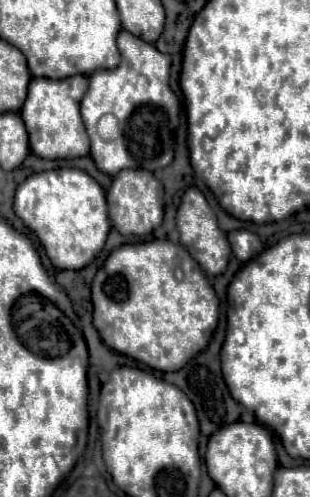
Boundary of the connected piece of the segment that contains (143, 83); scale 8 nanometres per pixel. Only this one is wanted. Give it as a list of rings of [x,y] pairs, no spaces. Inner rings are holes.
[[[121,30],[117,38],[121,64],[113,70],[97,70],[89,76],[89,90],[81,100],[81,116],[91,140],[90,156],[97,168],[109,176],[121,168],[143,168],[155,172],[173,160],[173,126],[179,124],[179,98],[169,86],[171,56],[159,52],[153,44]],[[113,114],[119,120],[123,136],[119,140],[103,140],[97,134],[101,116]]]

